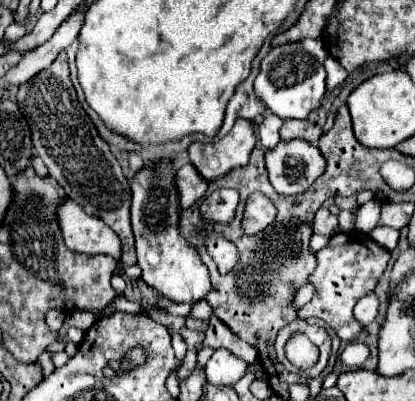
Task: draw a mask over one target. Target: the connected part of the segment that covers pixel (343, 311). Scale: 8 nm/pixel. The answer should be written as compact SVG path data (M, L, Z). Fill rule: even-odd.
M353 231L353 233L335 233L331 237L329 245L317 253L317 267L307 277L307 283L311 283L315 287L313 299L305 307L301 307L297 311L297 321L293 321L293 323L283 327L279 331L275 341L277 358L287 371L294 373L301 372L303 377L317 377L324 370L325 365L327 365L327 359L329 359L329 353L331 353L331 337L327 335L327 331L323 327L309 325L306 321L308 318L323 319L337 333L337 337L341 341L349 341L351 343L351 341L355 341L361 335L363 325L353 317L353 307L357 305L357 301L365 293L369 293L371 289L375 289L379 277L383 275L383 271L385 271L385 267L389 263L389 257L391 257L391 253L387 249L383 249L381 245L377 245L365 233L359 233L359 231ZM293 333L307 335L319 347L319 359L317 359L317 363L313 367L305 369L305 371L296 368L288 361L285 355L284 347Z

